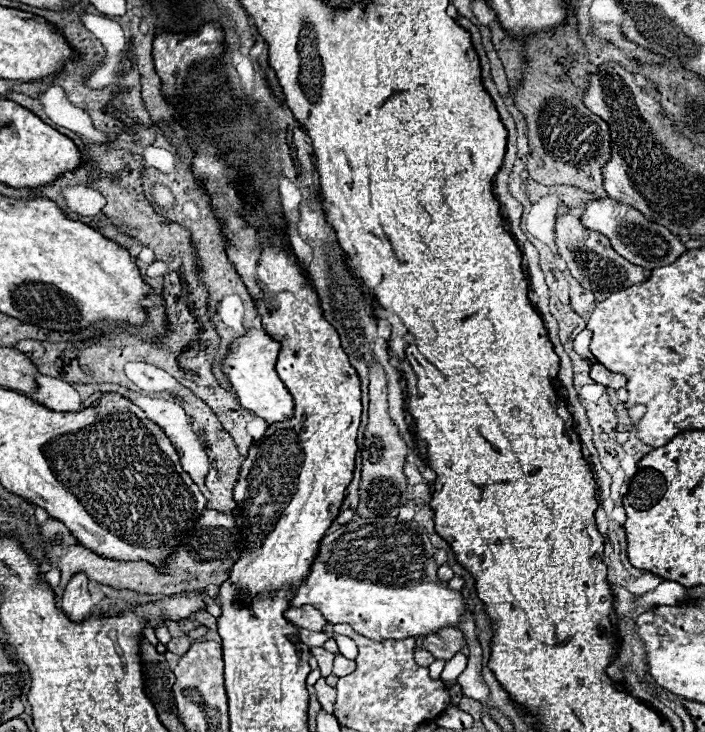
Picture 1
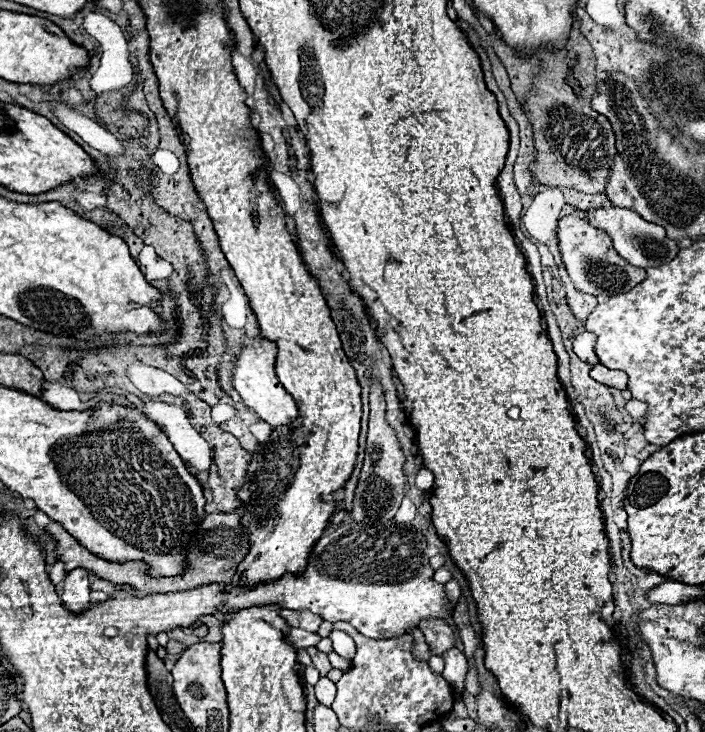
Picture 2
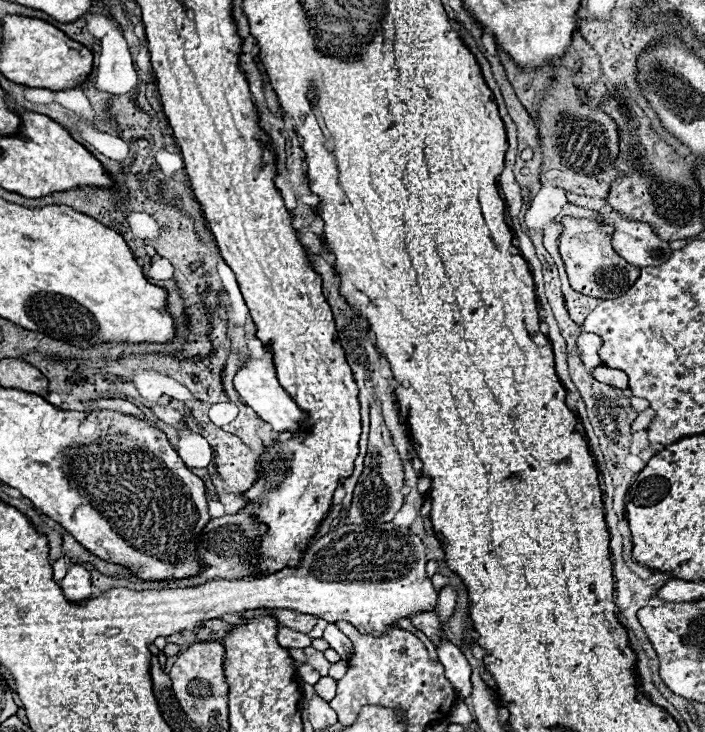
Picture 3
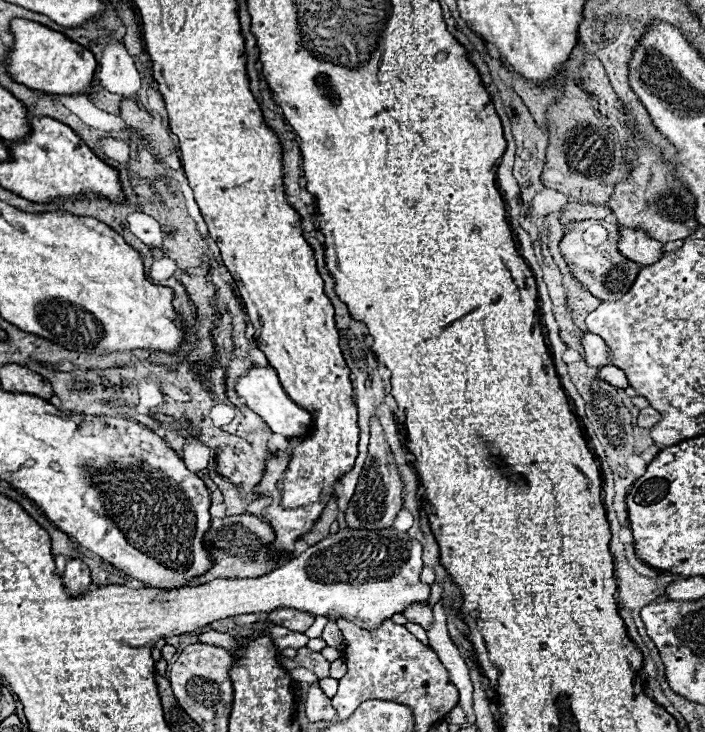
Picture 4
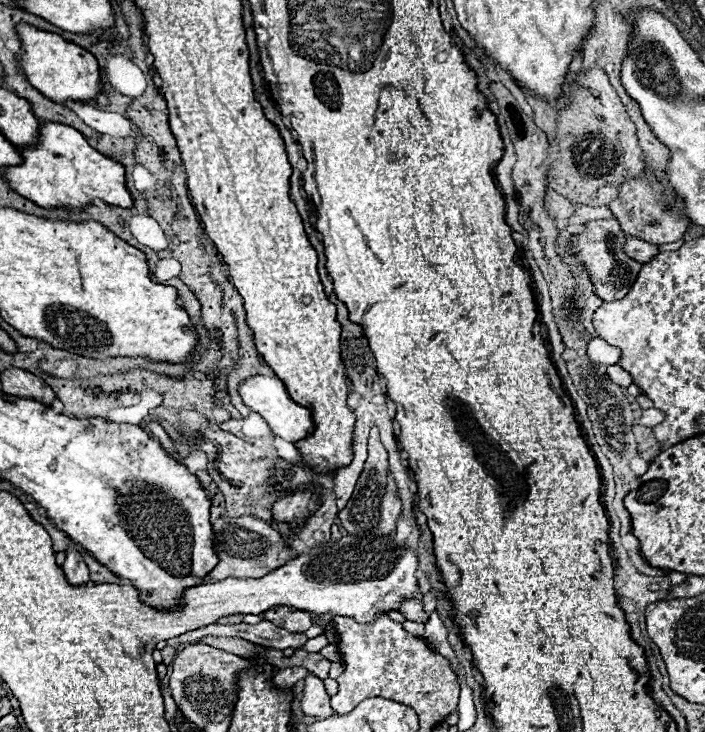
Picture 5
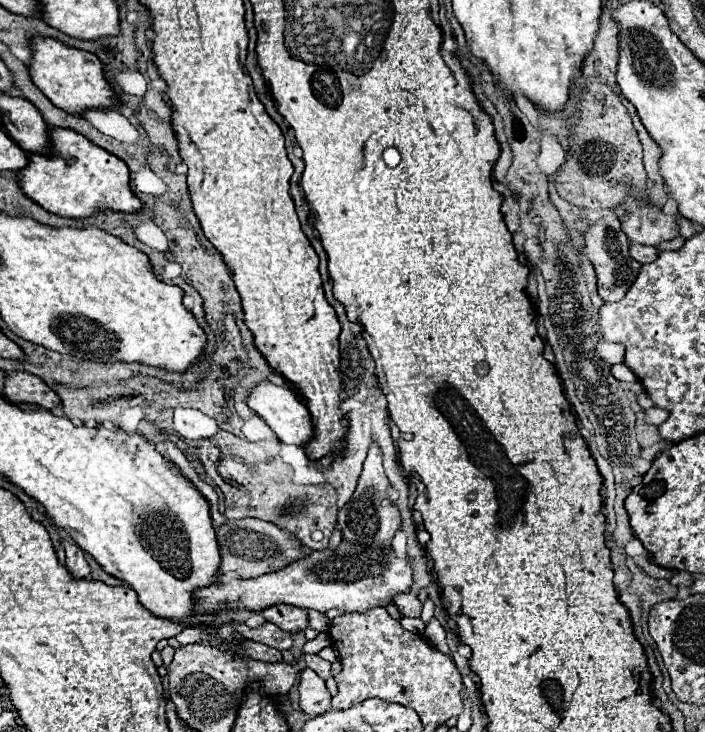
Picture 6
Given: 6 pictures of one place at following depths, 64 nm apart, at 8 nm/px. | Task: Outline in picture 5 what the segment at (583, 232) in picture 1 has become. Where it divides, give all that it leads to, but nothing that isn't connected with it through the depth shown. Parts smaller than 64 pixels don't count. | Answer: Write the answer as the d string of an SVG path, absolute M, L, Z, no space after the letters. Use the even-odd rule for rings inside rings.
M616 218L592 220L584 226L584 234L576 236L574 254L586 264L586 268L590 272L590 280L594 284L594 290L604 302L624 298L626 292L630 290L630 286L634 284L638 272L640 272L640 264L636 260L628 258L626 252L622 250L624 242L626 242L626 236L620 230L620 224L618 224ZM612 262L614 262L614 268L612 268Z

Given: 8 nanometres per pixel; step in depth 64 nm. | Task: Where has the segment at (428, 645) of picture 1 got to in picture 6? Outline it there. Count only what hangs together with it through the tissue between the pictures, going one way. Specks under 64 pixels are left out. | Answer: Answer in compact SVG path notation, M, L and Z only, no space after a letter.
M400 592L392 598L392 602L396 604L398 612L402 616L410 616L410 618L418 618L420 616L420 610L422 610L422 604L420 600L412 594L412 592Z

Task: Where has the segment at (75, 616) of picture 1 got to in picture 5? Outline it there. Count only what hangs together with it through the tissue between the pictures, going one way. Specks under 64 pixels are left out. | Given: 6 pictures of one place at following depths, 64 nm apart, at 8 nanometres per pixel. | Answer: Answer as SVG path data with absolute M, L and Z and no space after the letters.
M68 550L66 552L66 562L62 564L64 574L70 584L86 584L88 578L88 566L78 550Z

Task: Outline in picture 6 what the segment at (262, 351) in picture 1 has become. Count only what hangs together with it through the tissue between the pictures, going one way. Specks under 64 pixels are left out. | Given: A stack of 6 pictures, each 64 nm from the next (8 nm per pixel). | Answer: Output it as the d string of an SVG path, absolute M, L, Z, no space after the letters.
M260 382L254 390L248 390L246 404L266 420L266 424L276 432L276 436L284 444L294 444L294 446L304 446L312 436L314 436L314 424L310 420L310 412L304 404L296 400L296 396L282 386L276 386L272 382Z

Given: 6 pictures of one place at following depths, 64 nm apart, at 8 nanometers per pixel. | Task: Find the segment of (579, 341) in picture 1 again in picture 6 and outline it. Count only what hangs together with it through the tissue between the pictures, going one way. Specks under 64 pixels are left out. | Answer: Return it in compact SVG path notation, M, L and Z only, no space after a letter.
M600 342L596 348L598 356L608 364L622 364L624 362L624 346L616 342Z

